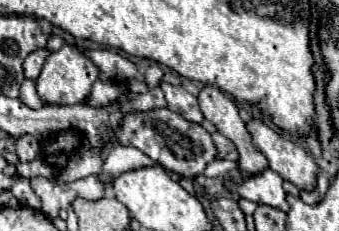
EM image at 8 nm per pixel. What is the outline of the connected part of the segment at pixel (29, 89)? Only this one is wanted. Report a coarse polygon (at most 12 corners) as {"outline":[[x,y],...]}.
{"outline":[[33,80],[21,84],[23,104],[41,104]]}

